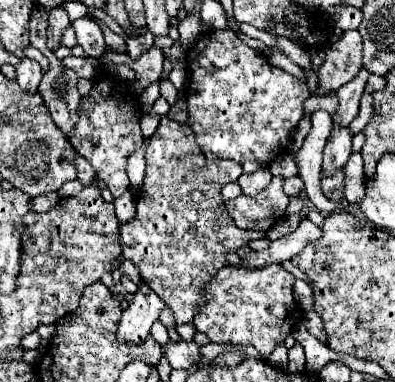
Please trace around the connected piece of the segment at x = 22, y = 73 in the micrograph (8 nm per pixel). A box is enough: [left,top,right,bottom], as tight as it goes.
[17,57,43,95]

